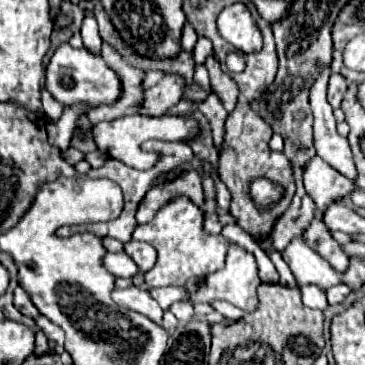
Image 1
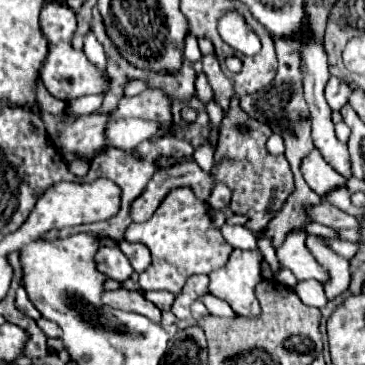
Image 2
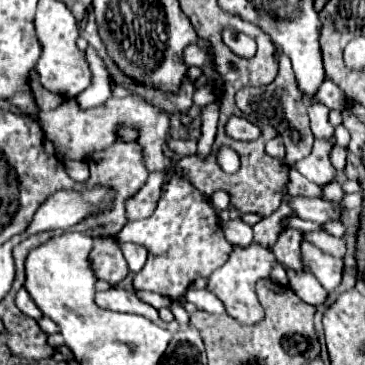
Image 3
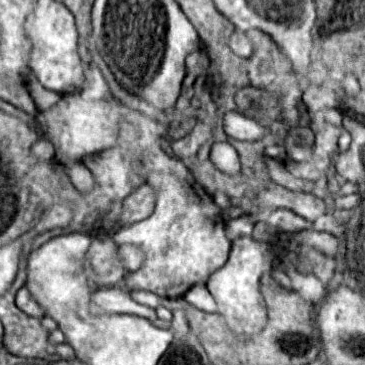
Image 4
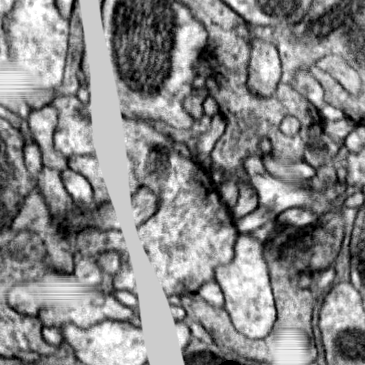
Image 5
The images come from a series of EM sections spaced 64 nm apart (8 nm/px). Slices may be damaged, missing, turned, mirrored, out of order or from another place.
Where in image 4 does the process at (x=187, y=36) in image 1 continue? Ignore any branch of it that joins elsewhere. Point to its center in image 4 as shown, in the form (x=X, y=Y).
(x=197, y=62)

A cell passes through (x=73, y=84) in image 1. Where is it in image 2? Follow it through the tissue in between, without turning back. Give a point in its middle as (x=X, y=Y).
(x=68, y=75)

